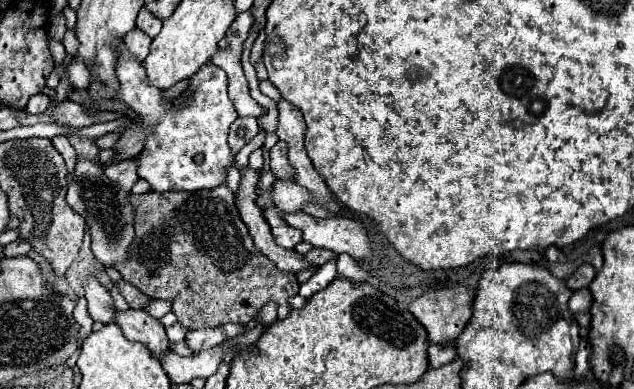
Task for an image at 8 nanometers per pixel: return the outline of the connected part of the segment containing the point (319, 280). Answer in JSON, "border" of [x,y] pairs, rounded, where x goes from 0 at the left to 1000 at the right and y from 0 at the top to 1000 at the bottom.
{"border":[[[522,668],[522,674],[516,674],[513,684],[506,684],[481,730],[475,730],[472,756],[484,771],[484,766],[491,766],[497,751],[509,746],[528,710],[532,710],[532,699],[528,699],[528,668]]]}

